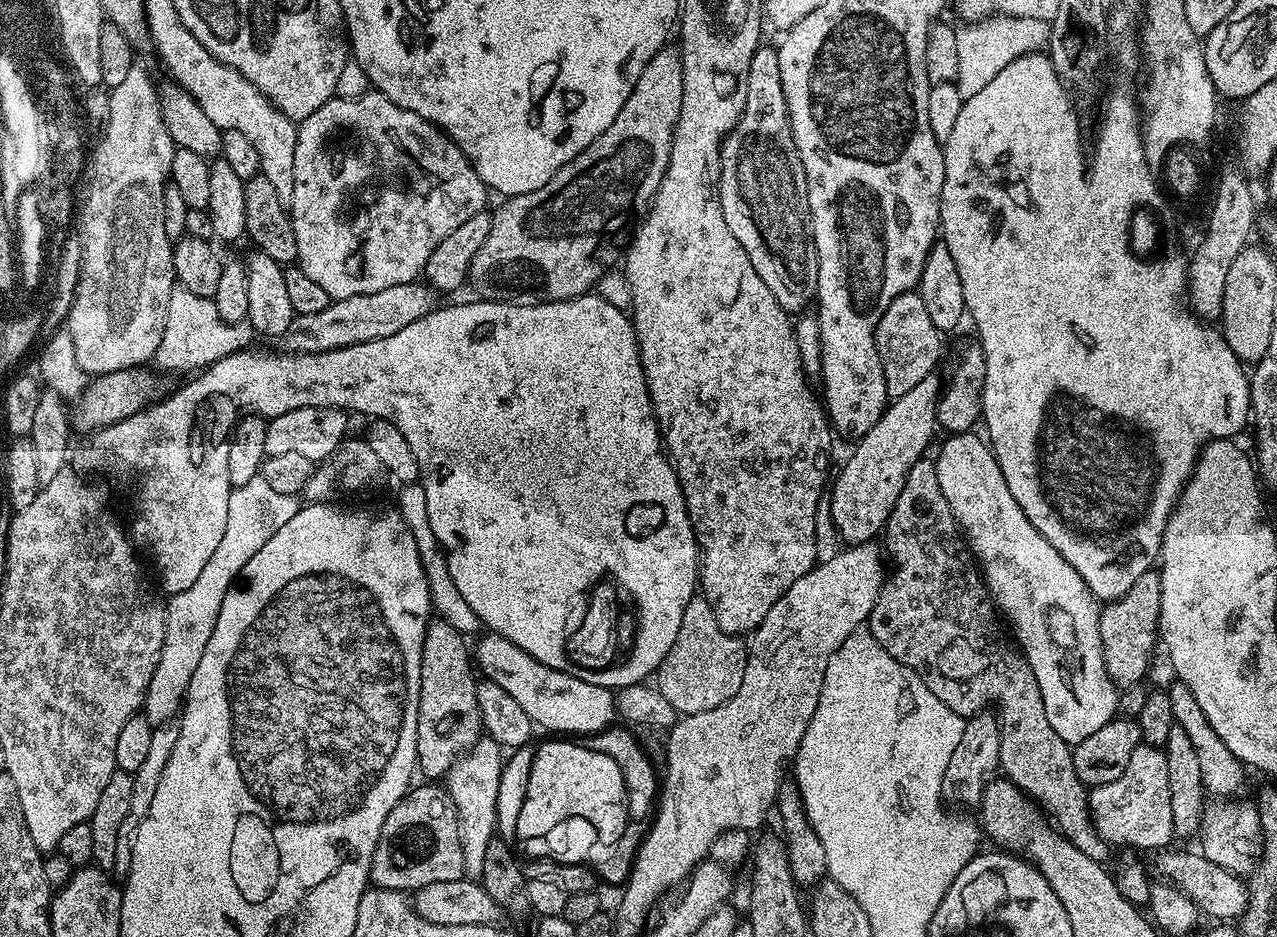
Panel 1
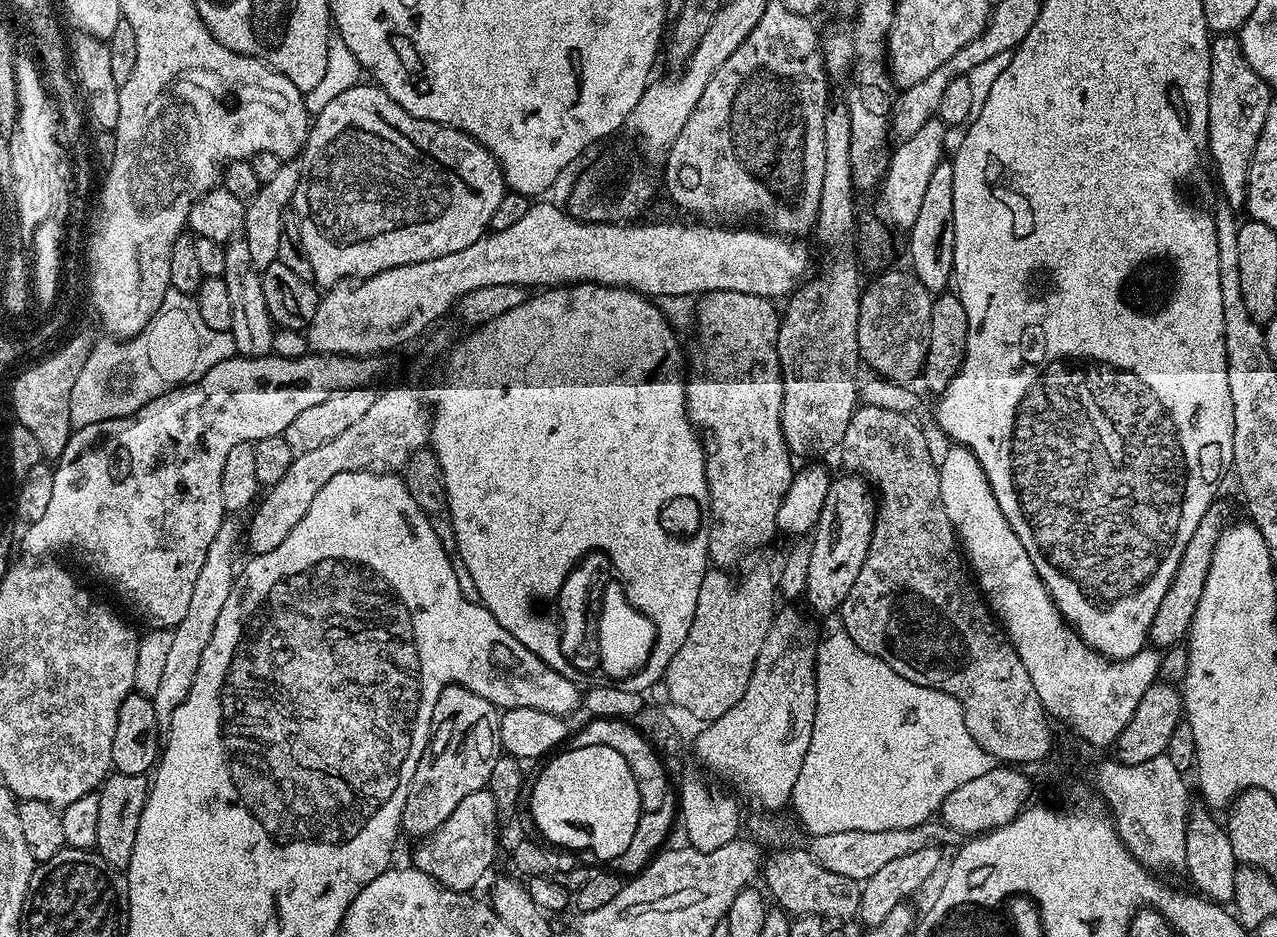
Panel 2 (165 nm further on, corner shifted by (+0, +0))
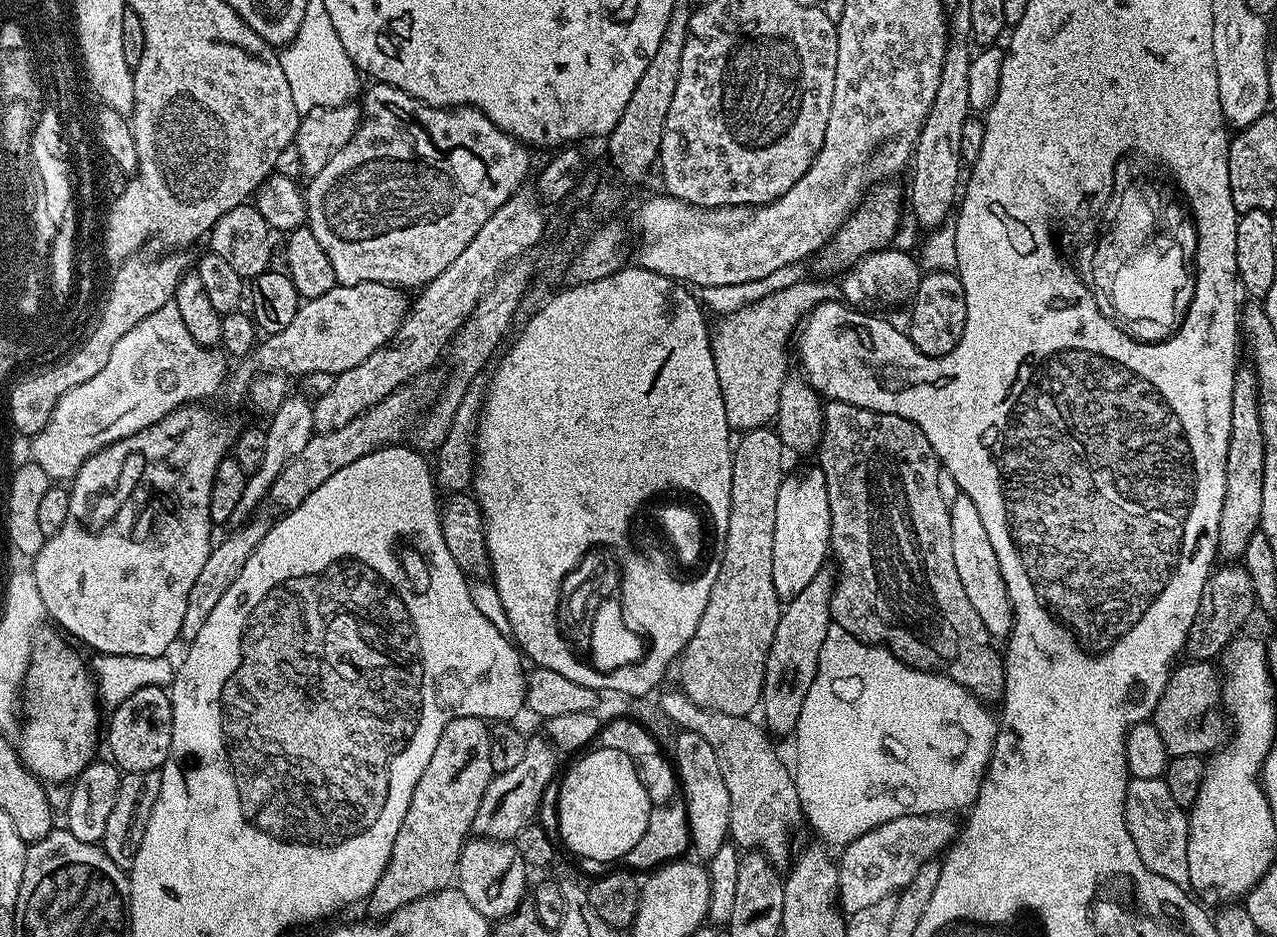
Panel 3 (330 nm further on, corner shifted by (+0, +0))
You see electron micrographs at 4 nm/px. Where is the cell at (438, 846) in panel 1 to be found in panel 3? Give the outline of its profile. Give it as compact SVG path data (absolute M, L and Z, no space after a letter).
M529 735L522 762L518 762L510 770L493 775L486 786L482 794L482 806L478 806L478 814L474 814L472 832L486 840L515 841L516 835L537 819L536 811L544 800L548 783L557 779L556 756L558 757L558 749L547 735Z

